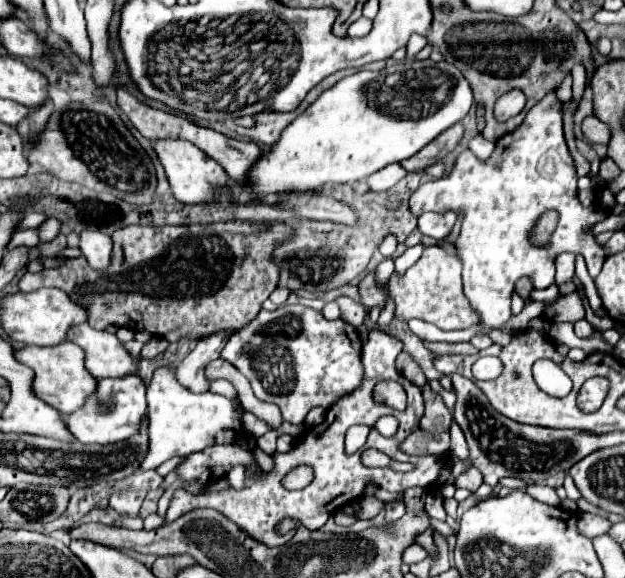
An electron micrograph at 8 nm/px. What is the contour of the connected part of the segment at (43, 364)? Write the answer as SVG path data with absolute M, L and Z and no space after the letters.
M69 340L57 346L25 346L23 350L17 350L17 360L35 370L35 394L57 408L63 416L69 416L69 412L81 408L81 404L93 396L93 390L97 390L97 380L85 368L85 352L81 352L81 346Z

